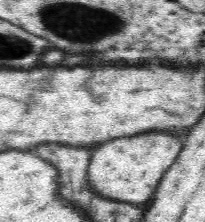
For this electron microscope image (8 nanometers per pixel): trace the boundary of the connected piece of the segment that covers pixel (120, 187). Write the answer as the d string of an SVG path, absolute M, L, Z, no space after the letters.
M146 132L140 136L118 138L98 145L94 150L88 168L88 182L91 190L110 200L130 204L144 204L157 192L158 182L168 168L176 162L183 147L183 138L164 132Z

